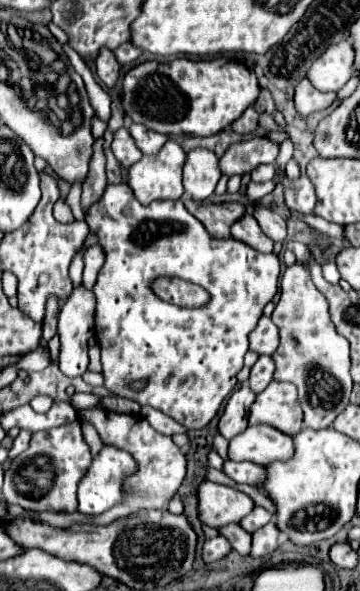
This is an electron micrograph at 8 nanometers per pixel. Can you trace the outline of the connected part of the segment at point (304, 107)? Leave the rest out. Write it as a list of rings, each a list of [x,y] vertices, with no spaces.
[[[303,79],[297,87],[295,87],[295,107],[301,115],[311,115],[315,111],[323,111],[327,109],[333,101],[337,99],[337,93],[331,91],[331,93],[323,93],[323,91],[317,91],[309,79]]]

